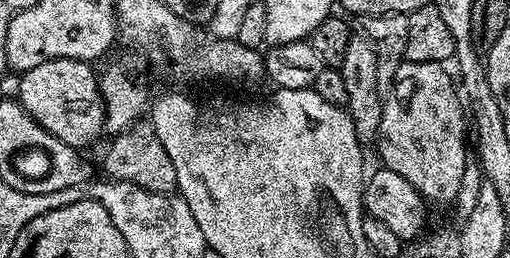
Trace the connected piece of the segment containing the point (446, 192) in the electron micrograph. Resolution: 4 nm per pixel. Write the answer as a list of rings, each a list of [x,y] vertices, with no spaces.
[[[404,60],[397,68],[395,85],[386,91],[383,99],[377,139],[379,158],[383,161],[380,163],[397,172],[397,176],[405,176],[428,203],[454,203],[469,153],[465,102],[452,75],[451,78],[447,75],[447,69],[446,65],[437,62]]]

